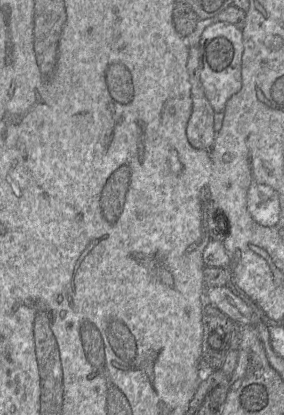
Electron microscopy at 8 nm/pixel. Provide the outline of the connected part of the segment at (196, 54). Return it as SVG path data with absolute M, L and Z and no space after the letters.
M189 47L189 52L187 69L191 83L192 113L187 124L186 136L194 148L210 151L215 140L215 112L206 98L200 80L200 47Z

